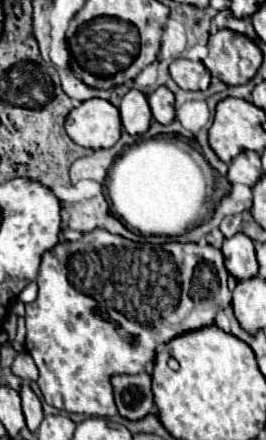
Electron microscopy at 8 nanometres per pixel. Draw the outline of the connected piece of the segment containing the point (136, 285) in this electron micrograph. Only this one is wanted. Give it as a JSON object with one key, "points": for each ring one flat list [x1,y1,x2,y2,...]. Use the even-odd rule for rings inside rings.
{"points":[[100,228,84,234,80,242,58,242,42,256,36,278,38,298,25,305,24,316,25,351,38,366,40,376,36,384,40,386,44,400,50,406,54,404,54,408,66,412,86,416,114,416,116,406,110,376,138,374,148,362,154,362,158,344,166,344,180,334,212,326,216,312,224,310,232,302,226,278,228,272,224,268,224,256,220,250,196,250,196,246,184,246,184,252,178,260,178,242,168,242,148,250,148,244,132,242]]}

